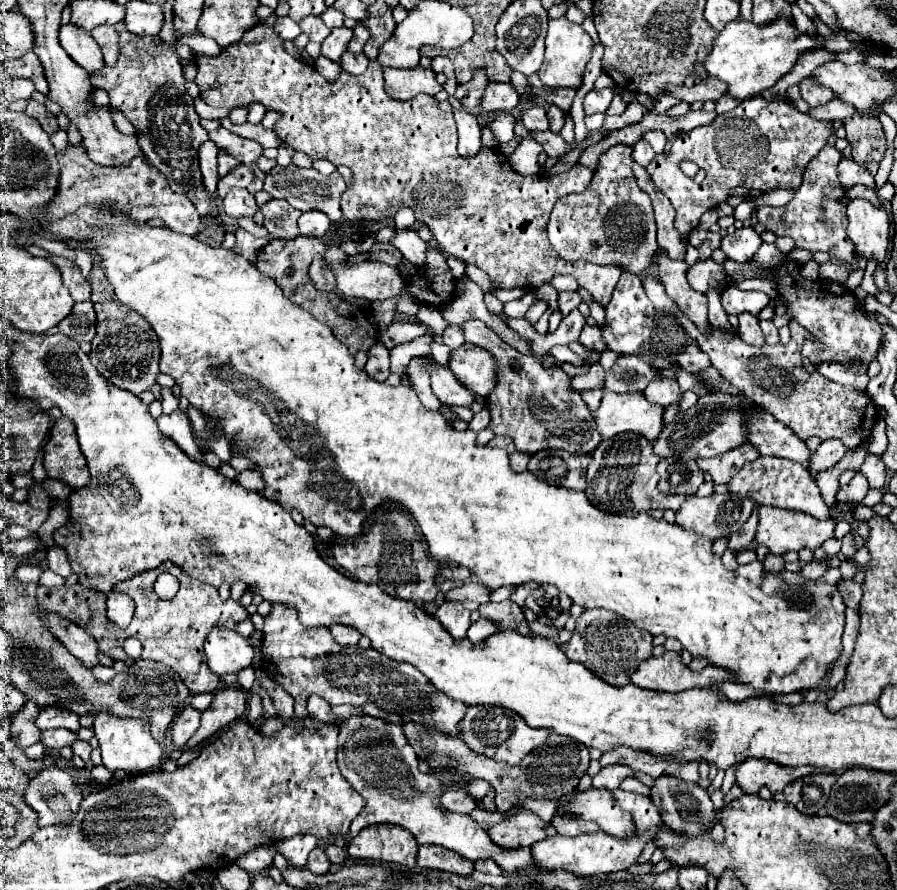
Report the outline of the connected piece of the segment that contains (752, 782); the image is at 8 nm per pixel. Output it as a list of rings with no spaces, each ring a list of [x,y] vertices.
[[[748,758],[748,762],[742,762],[736,770],[736,782],[740,784],[740,788],[746,794],[756,794],[762,786],[768,786],[770,792],[782,792],[788,784],[792,784],[794,780],[808,776],[816,772],[816,768],[812,766],[776,766],[776,762],[764,762],[762,758]]]

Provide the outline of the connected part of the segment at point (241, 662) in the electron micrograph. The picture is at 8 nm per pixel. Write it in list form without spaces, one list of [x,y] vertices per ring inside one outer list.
[[[212,630],[204,642],[204,650],[210,670],[218,676],[248,668],[254,656],[248,638],[232,630]]]

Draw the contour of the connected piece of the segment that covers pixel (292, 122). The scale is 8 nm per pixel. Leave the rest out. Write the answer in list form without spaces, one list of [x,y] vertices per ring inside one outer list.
[[[256,24],[244,34],[244,38],[222,50],[220,56],[196,56],[198,76],[196,84],[200,88],[202,100],[210,106],[248,106],[252,102],[262,102],[270,110],[278,110],[282,116],[274,124],[278,138],[312,160],[326,158],[332,164],[350,166],[354,184],[342,196],[342,216],[348,222],[358,220],[388,220],[394,218],[398,210],[410,208],[416,220],[426,224],[440,250],[462,262],[474,264],[484,270],[496,288],[540,288],[548,284],[554,276],[574,276],[582,288],[586,288],[598,304],[608,304],[622,274],[618,266],[596,266],[590,262],[566,262],[562,260],[546,238],[546,222],[550,218],[552,206],[564,194],[568,194],[568,178],[592,178],[594,170],[584,164],[574,164],[568,172],[556,176],[522,176],[508,162],[504,162],[492,148],[480,148],[472,158],[458,156],[456,152],[456,126],[452,112],[442,112],[436,98],[428,94],[418,94],[408,102],[396,102],[388,98],[384,90],[382,66],[372,60],[368,70],[360,76],[340,72],[338,80],[328,82],[318,74],[314,66],[298,62],[282,48],[282,38],[274,28],[266,24]]]

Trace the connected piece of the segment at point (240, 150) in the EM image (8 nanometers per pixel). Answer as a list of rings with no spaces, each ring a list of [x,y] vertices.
[[[226,128],[210,132],[210,140],[218,148],[224,148],[228,154],[232,154],[240,164],[250,166],[250,170],[254,172],[255,177],[262,180],[265,178],[265,173],[256,166],[256,160],[262,156],[262,146],[258,142],[248,140],[248,138],[240,138],[236,134],[228,132]]]

